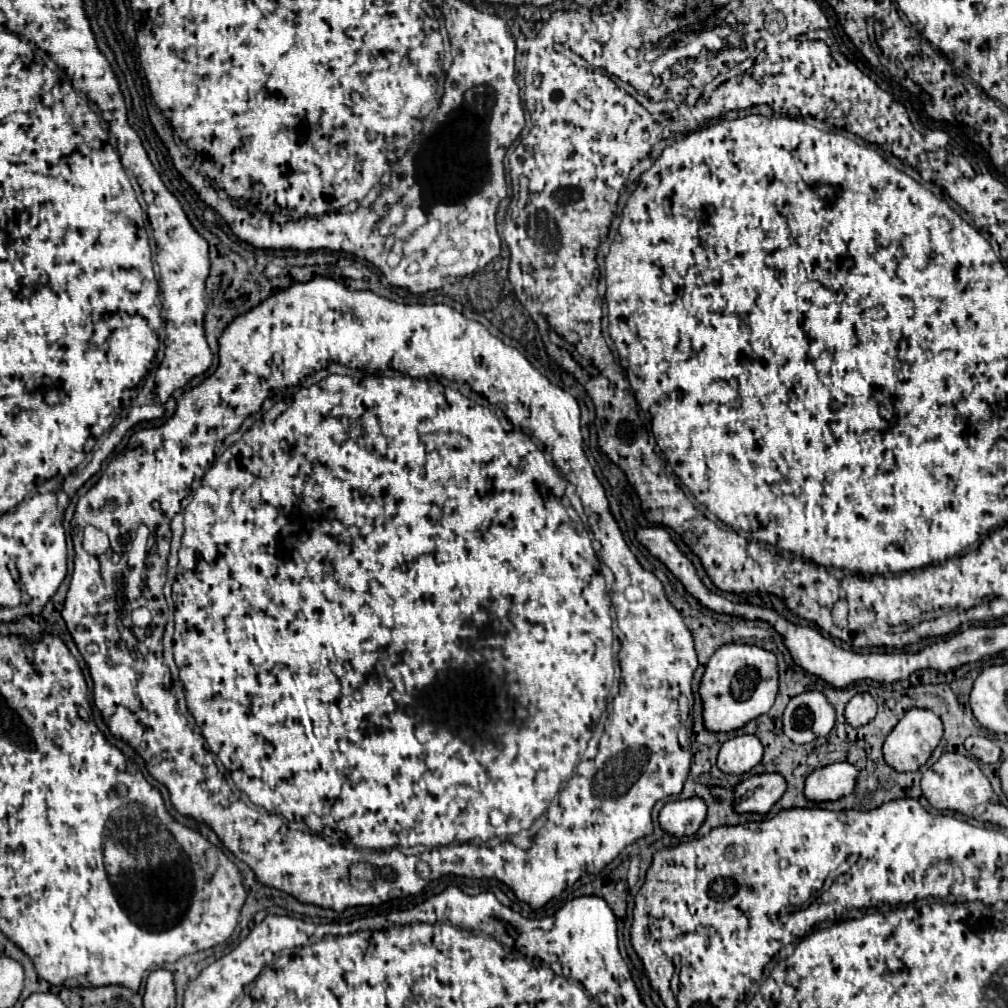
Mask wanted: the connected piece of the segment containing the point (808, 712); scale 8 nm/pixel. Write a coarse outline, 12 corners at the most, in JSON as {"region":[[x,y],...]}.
{"region":[[813,690],[791,698],[783,732],[795,744],[827,736],[835,710]]}

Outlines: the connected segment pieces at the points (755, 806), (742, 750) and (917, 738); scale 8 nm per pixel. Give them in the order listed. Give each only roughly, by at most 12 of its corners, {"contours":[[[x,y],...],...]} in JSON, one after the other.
{"contours":[[[777,772],[735,788],[737,812],[767,814],[785,794]],[[753,734],[729,738],[717,766],[745,774],[763,758]],[[911,708],[883,744],[897,772],[919,770],[943,736],[941,718]]]}

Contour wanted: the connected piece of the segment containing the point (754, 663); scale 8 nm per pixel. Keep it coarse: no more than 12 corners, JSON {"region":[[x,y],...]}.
{"region":[[721,646],[701,680],[703,720],[731,732],[771,710],[777,656]]}

